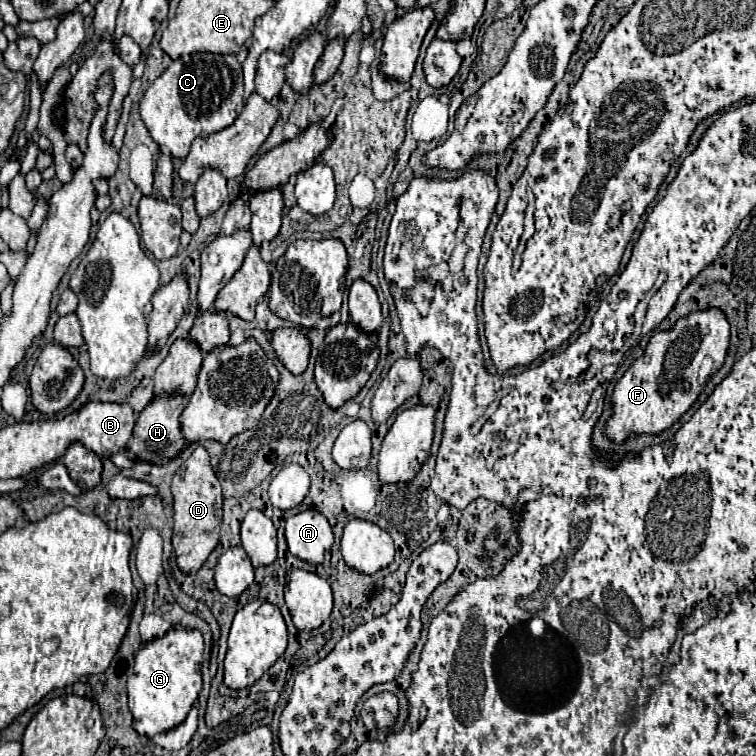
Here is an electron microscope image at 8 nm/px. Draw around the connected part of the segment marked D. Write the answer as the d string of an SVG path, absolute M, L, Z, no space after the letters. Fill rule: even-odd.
M199 445L193 455L183 463L183 467L175 473L171 491L175 499L173 549L177 555L177 565L183 573L197 573L219 541L224 501L219 479L209 465L209 453L205 451L205 447Z

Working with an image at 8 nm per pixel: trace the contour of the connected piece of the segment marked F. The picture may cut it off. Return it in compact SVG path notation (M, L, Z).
M709 307L705 311L689 313L675 321L667 331L657 331L641 355L619 379L613 389L613 415L607 421L607 437L623 443L629 435L661 433L673 425L699 397L701 385L697 381L701 361L709 355L719 369L729 349L731 325L721 309Z

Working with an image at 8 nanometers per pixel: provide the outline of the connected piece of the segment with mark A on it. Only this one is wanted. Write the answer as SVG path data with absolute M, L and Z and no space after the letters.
M307 509L289 517L285 537L289 551L307 563L321 563L333 547L331 525L317 509Z

